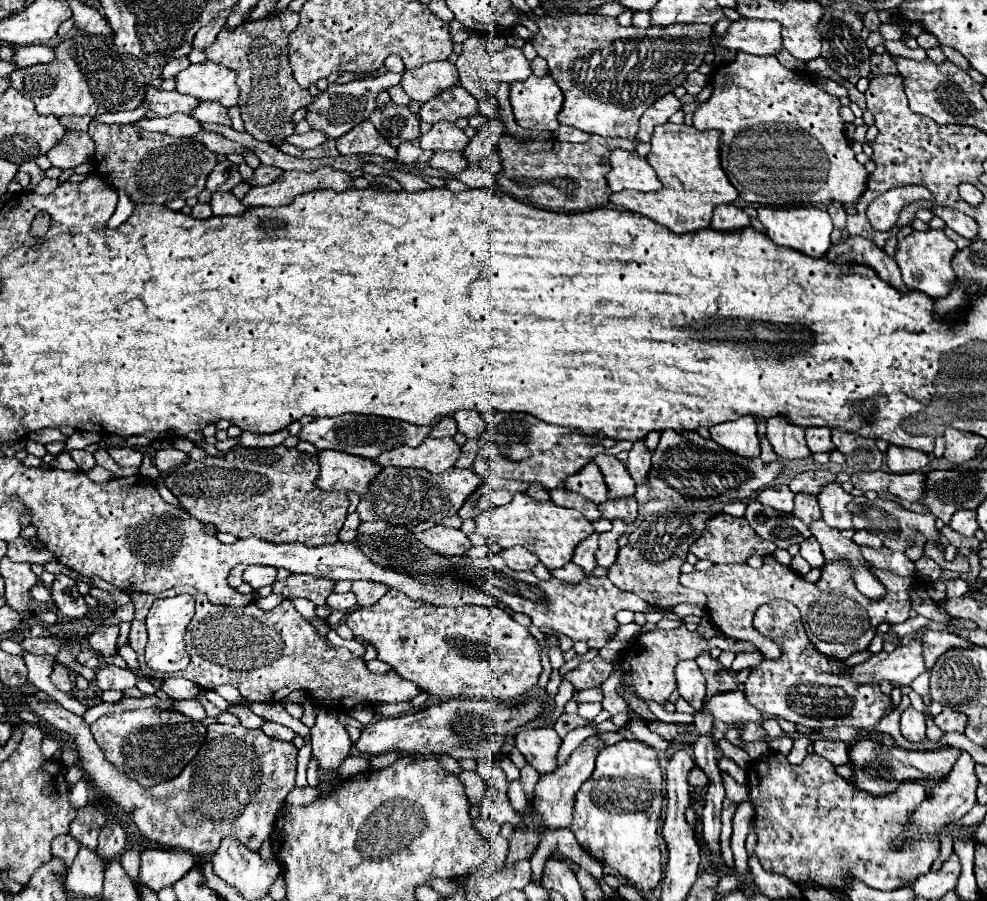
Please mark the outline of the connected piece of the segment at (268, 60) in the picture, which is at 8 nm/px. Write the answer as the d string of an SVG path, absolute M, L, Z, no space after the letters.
M283 10L281 14L267 16L259 22L243 22L237 28L223 28L217 36L217 40L207 46L203 52L207 60L215 64L223 64L237 72L237 84L239 84L239 110L241 118L245 122L245 130L261 140L269 142L273 146L279 146L285 142L287 136L295 134L293 114L295 110L311 104L311 94L293 78L293 72L289 68L287 60L287 32L299 24L299 14L291 14L289 10Z

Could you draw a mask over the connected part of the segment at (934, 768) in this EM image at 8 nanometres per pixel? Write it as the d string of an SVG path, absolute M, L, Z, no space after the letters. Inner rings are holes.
M859 740L853 746L849 746L849 764L853 766L853 778L849 782L871 796L893 794L895 782L907 780L941 782L951 772L959 756L961 752L957 748L939 748L933 752L909 752L899 746L883 746L875 740Z

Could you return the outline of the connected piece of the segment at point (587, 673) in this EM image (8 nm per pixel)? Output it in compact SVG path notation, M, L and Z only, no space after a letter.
M593 658L589 662L581 662L575 670L563 674L563 680L569 680L575 690L599 688L615 668L621 668L619 662L605 662L603 658Z

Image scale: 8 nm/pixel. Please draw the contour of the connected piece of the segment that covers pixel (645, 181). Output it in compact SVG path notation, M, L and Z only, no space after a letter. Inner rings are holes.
M615 148L609 154L609 162L611 170L607 174L607 184L613 192L625 188L635 192L649 192L661 188L657 174L649 166L645 156L639 156L637 152L629 152L623 148Z

